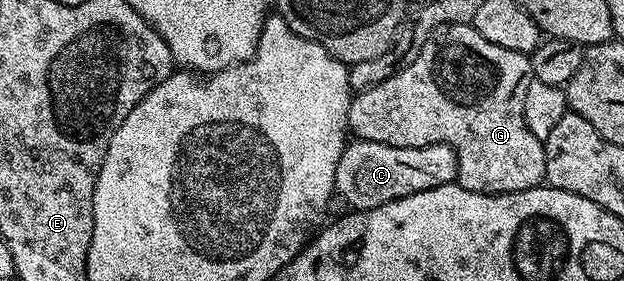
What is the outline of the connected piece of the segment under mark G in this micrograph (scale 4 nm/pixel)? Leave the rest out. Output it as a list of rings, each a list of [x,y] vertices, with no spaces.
[[[473,24],[443,25],[424,43],[420,55],[412,59],[410,65],[402,65],[391,77],[384,79],[384,83],[376,83],[376,87],[355,92],[350,99],[350,120],[348,129],[359,141],[372,143],[388,143],[388,147],[428,147],[429,145],[447,145],[458,160],[457,184],[463,185],[468,191],[477,193],[515,193],[525,189],[539,188],[546,180],[546,160],[544,159],[544,143],[528,131],[528,123],[524,123],[524,95],[528,91],[528,83],[534,80],[534,72],[530,66],[529,56],[520,51],[508,51],[508,47],[496,47],[496,43],[488,43],[480,31],[474,29]]]

